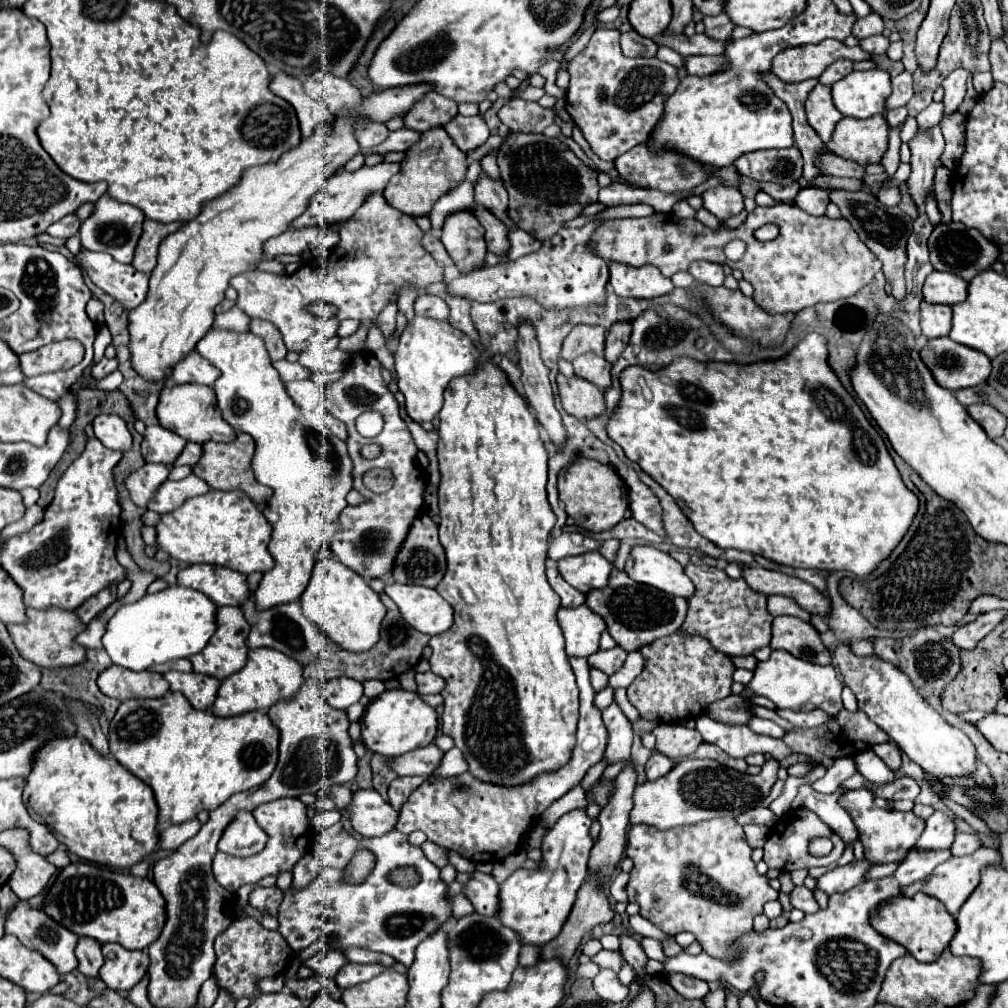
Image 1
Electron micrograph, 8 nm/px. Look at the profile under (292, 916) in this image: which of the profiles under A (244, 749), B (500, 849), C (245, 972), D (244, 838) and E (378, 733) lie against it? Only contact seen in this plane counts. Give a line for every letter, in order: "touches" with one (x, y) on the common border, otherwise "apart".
A: apart
B: touches (400, 831)
C: touches (286, 942)
D: apart
E: apart

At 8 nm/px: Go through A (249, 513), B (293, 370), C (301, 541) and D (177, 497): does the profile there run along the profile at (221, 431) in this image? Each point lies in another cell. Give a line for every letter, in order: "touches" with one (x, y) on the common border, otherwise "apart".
A: apart
B: apart
C: touches (221, 411)
D: apart

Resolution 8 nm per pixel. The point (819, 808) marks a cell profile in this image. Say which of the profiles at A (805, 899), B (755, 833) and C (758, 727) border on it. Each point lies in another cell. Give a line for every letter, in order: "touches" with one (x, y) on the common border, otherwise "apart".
A: apart
B: apart
C: apart

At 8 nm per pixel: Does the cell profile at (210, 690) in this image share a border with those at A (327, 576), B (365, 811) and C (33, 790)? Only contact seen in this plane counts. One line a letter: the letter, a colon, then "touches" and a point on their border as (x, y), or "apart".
A: apart
B: apart
C: apart

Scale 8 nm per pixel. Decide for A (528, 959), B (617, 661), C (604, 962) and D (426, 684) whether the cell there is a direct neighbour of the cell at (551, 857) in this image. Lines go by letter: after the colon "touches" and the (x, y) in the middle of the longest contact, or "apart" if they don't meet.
A: touches (532, 945)
B: apart
C: apart
D: apart

